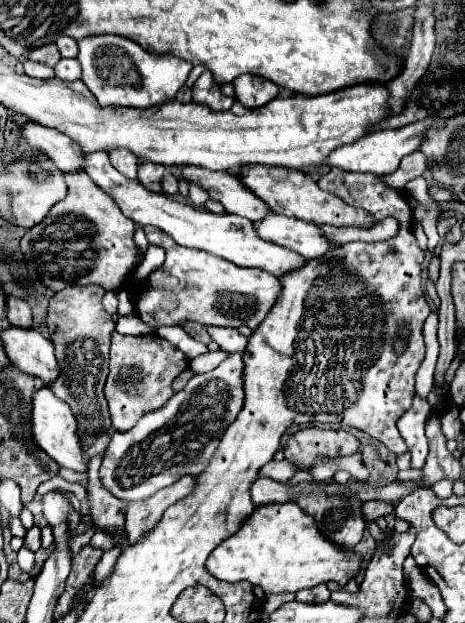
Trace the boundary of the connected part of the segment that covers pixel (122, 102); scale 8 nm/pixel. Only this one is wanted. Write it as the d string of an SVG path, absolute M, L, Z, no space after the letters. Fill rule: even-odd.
M115 34L87 36L79 42L77 60L83 68L83 84L93 92L101 106L125 108L151 108L163 100L175 98L177 90L185 84L193 64L179 60L171 54L151 54L129 38Z

